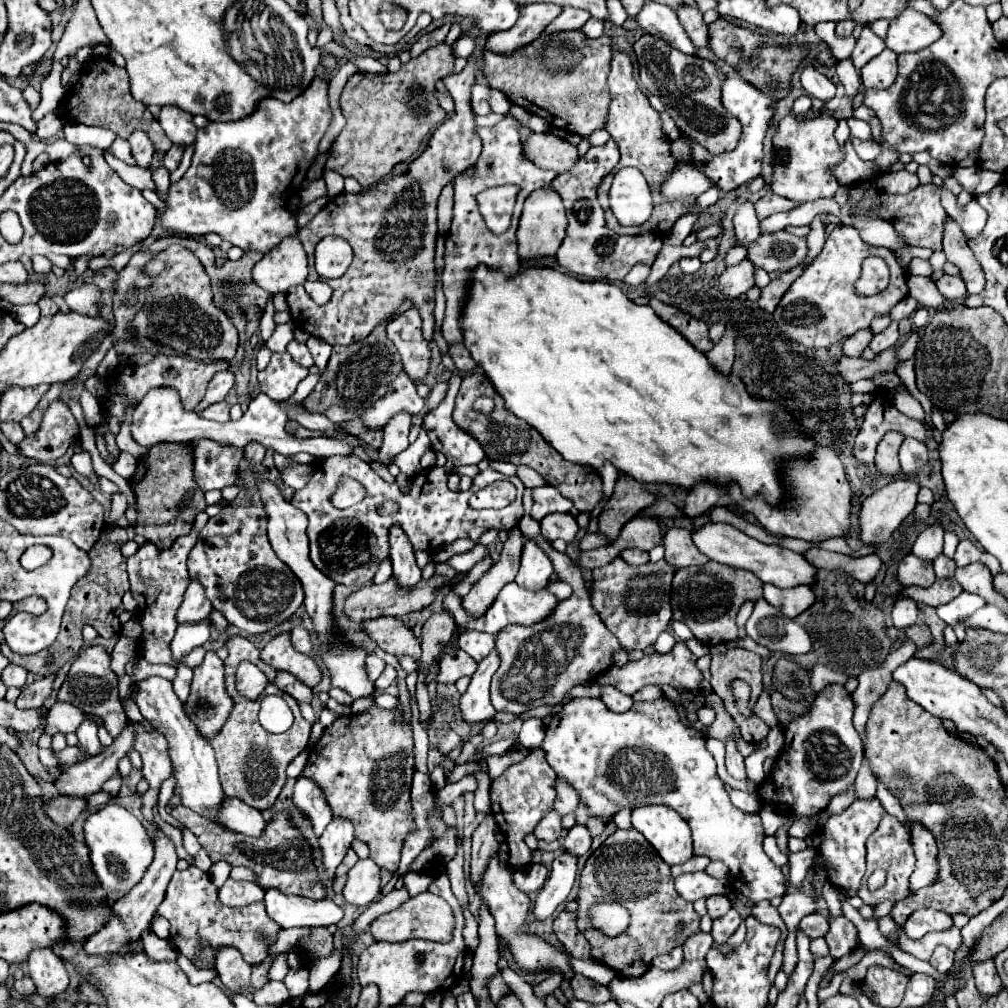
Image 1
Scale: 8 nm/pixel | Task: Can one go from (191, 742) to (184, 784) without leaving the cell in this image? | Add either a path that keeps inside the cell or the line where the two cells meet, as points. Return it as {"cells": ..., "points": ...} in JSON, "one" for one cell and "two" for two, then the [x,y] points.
{"cells":"one","points":[[189,756]]}

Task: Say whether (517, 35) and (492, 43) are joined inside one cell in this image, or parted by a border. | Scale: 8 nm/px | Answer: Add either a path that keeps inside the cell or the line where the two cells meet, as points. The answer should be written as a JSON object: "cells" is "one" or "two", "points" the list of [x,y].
{"cells":"one","points":[[504,42]]}

